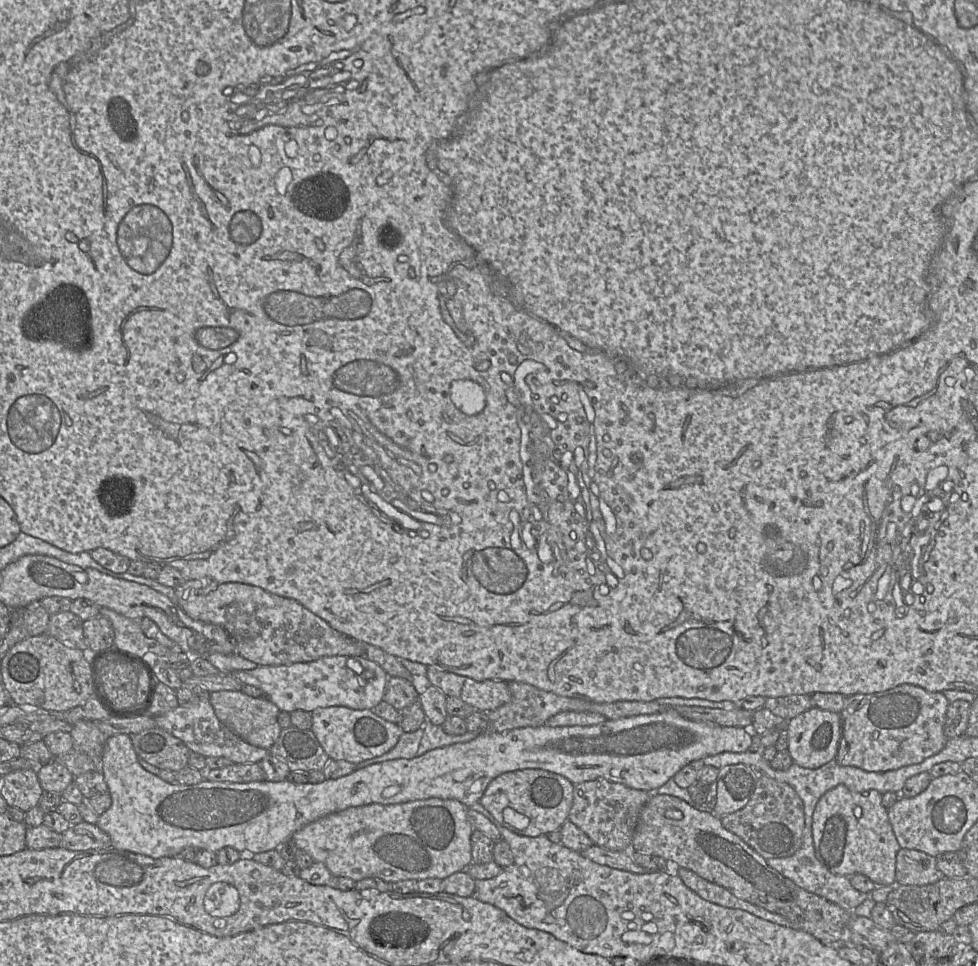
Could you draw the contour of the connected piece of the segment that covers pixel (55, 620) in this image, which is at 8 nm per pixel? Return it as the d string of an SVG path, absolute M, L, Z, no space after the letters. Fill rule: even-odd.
M70 610L52 614L47 633L64 644L88 652L83 632L83 622Z

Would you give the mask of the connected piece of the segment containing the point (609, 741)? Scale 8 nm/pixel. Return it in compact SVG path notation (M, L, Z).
M665 708L664 710L656 714L638 715L638 716L620 718L616 720L606 720L602 723L592 726L550 727L544 724L537 727L517 728L502 733L489 731L486 733L478 734L476 738L474 738L469 742L455 743L449 746L436 748L427 751L421 756L416 756L412 759L399 758L399 759L387 760L384 762L376 763L367 766L365 768L356 770L350 773L349 775L337 779L326 779L323 782L317 784L312 784L308 782L303 784L296 784L288 780L283 780L279 782L271 782L263 780L263 781L248 782L248 783L215 782L215 781L203 780L202 782L194 785L169 784L166 781L162 780L159 776L156 776L146 771L138 762L138 755L133 748L130 736L127 734L117 734L107 738L107 741L104 745L102 760L101 760L101 772L107 784L108 793L111 796L112 803L111 806L108 808L108 810L106 810L103 814L99 816L96 825L105 833L108 834L113 848L118 850L133 852L136 854L142 854L152 858L174 857L177 856L184 848L188 847L197 850L208 850L214 853L218 852L220 849L224 847L231 847L240 852L240 854L249 855L248 857L241 857L241 858L253 859L253 855L256 853L266 852L272 849L279 849L280 846L291 840L291 837L295 832L297 832L307 824L314 822L329 814L340 812L350 807L358 807L369 804L390 805L390 804L406 803L415 800L425 800L429 798L440 798L440 799L455 799L464 804L467 808L471 808L475 803L480 801L480 799L484 795L484 792L486 791L488 785L492 780L494 780L496 777L498 777L503 773L516 770L523 770L523 769L546 770L567 778L573 784L579 784L582 782L591 781L598 778L604 778L611 782L623 784L629 788L637 790L645 790L648 793L654 793L668 780L673 778L678 771L680 771L684 766L686 766L692 761L700 760L706 756L719 754L721 752L741 753L748 751L749 747L752 744L753 734L754 733L749 728L746 727L720 726L715 723L693 721L681 716L674 708Z

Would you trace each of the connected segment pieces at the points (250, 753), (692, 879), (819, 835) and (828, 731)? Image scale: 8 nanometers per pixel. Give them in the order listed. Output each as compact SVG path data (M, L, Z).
M200 699L191 705L177 706L162 715L154 717L156 727L182 740L195 753L205 757L224 757L234 764L258 763L269 750L253 746L226 727L216 716L210 699Z
M676 867L675 873L688 888L690 888L706 901L727 908L741 909L761 919L770 921L781 926L793 928L793 924L791 924L783 916L772 913L762 907L739 899L724 887L703 879L689 869Z
M844 785L827 791L813 813L812 837L817 859L831 873L847 877L862 874L877 886L897 885L896 856L901 847L879 791L854 792Z
M813 706L811 709L785 722L789 744L788 752L794 763L804 768L817 769L835 760L841 738L840 713L823 710Z

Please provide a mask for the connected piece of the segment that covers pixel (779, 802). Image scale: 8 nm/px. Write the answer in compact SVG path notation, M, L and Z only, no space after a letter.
M760 775L748 803L740 810L720 818L723 827L740 837L763 858L793 855L802 846L805 828L803 801L792 786Z

